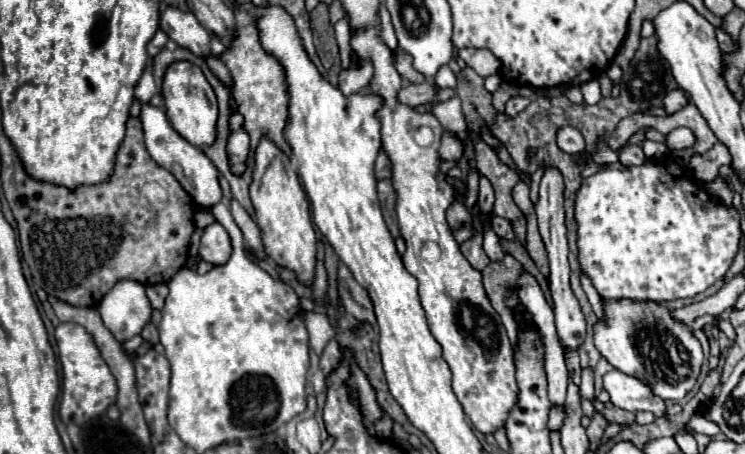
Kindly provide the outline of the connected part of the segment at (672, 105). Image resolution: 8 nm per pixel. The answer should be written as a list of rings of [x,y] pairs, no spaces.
[[[674,90],[674,92],[670,92],[670,94],[664,98],[664,110],[666,110],[668,114],[674,114],[674,112],[678,112],[680,108],[684,108],[688,102],[690,102],[690,100],[688,100],[688,96],[686,96],[684,90]]]

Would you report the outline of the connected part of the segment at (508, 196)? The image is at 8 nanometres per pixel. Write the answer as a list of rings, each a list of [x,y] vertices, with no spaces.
[[[476,136],[472,140],[472,146],[474,146],[474,158],[476,158],[476,166],[478,166],[478,172],[484,174],[490,182],[492,182],[492,188],[494,188],[494,194],[496,194],[496,202],[494,202],[494,212],[498,216],[504,216],[508,218],[512,224],[514,224],[514,230],[516,230],[516,240],[520,244],[524,244],[524,236],[526,236],[526,224],[524,224],[524,218],[520,214],[520,208],[514,204],[512,200],[512,188],[516,186],[516,182],[520,180],[518,172],[508,168],[500,158],[498,154],[480,138]]]

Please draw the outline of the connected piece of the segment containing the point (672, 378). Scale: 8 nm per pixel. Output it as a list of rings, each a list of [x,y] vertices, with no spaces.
[[[602,298],[602,310],[604,320],[594,324],[594,344],[616,370],[642,380],[662,400],[682,400],[694,388],[704,354],[688,324],[678,324],[666,306],[652,300]]]

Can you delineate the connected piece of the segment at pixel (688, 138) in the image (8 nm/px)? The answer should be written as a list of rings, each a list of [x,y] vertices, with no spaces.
[[[676,128],[666,136],[666,144],[670,150],[684,150],[694,144],[694,134],[690,128]]]

